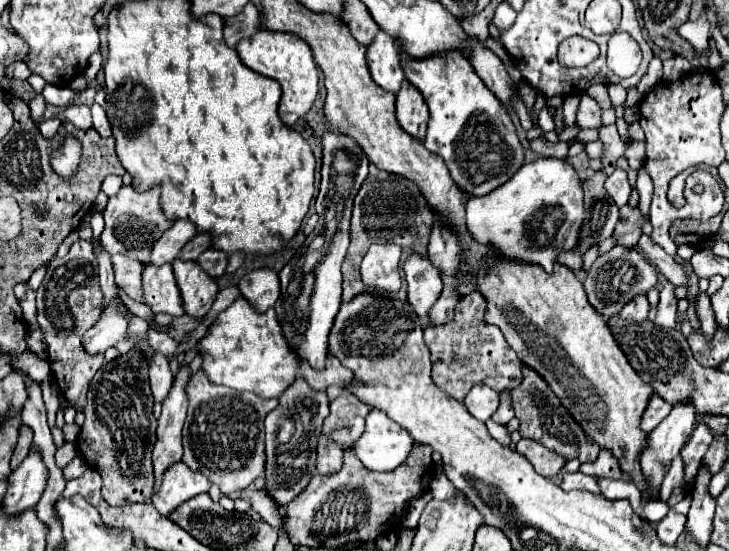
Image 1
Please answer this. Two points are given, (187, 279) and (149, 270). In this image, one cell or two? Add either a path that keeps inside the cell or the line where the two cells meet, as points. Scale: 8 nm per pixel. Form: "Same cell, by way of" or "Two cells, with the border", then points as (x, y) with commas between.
Two cells, with the border (172, 264), (176, 276), (176, 281), (179, 285), (181, 296), (183, 297), (184, 309), (186, 310), (186, 314)

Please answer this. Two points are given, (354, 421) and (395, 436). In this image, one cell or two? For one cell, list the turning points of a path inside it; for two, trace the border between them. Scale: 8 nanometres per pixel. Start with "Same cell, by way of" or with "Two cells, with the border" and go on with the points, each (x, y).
Two cells, with the border (352, 448), (356, 444), (356, 441), (360, 439), (362, 433), (364, 433), (365, 418), (368, 416), (368, 413), (373, 408)

